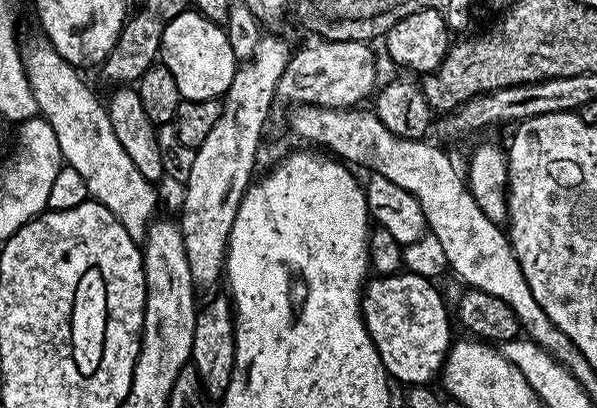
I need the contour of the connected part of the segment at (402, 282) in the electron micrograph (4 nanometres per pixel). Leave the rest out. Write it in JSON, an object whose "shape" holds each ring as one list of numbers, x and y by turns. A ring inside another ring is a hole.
{"shape":[[401,271,385,277,373,276,362,290,360,312,364,314,370,339,382,359,389,378,393,382,401,381,404,387,428,385,435,377,437,380,438,374,444,368,444,360,448,358,448,351,454,344,449,306,448,309,444,306,443,295,432,285,435,284,429,278,417,273]]}

